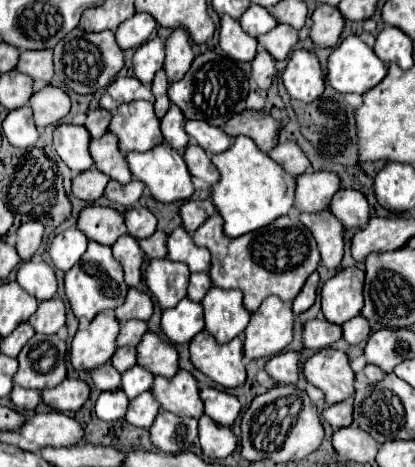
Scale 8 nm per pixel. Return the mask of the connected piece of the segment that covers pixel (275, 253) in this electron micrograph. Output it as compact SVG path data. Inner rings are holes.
M214 214L194 232L194 242L198 246L206 246L212 254L210 278L214 286L242 290L248 312L256 312L258 306L272 294L286 302L294 300L306 278L320 264L320 252L312 232L300 220L290 216L280 216L272 224L240 238L230 238L222 230L222 216Z

